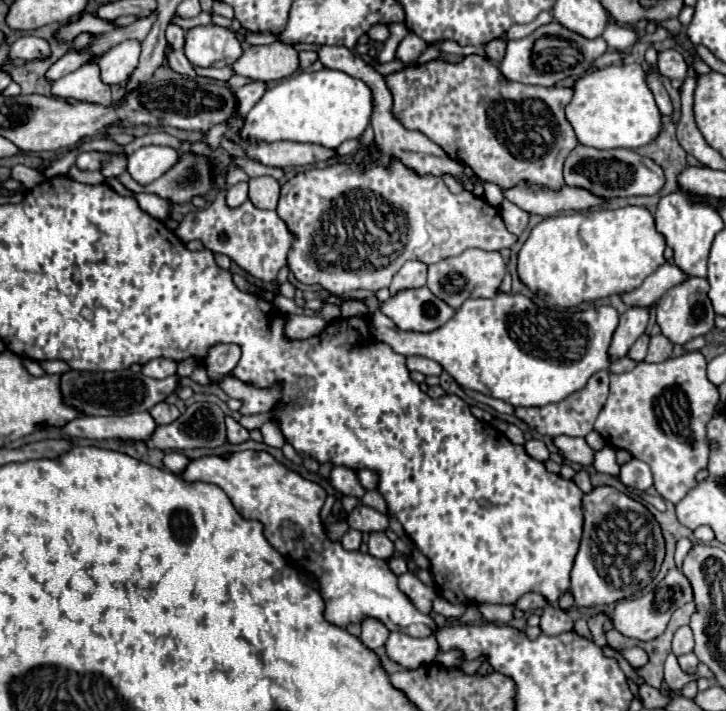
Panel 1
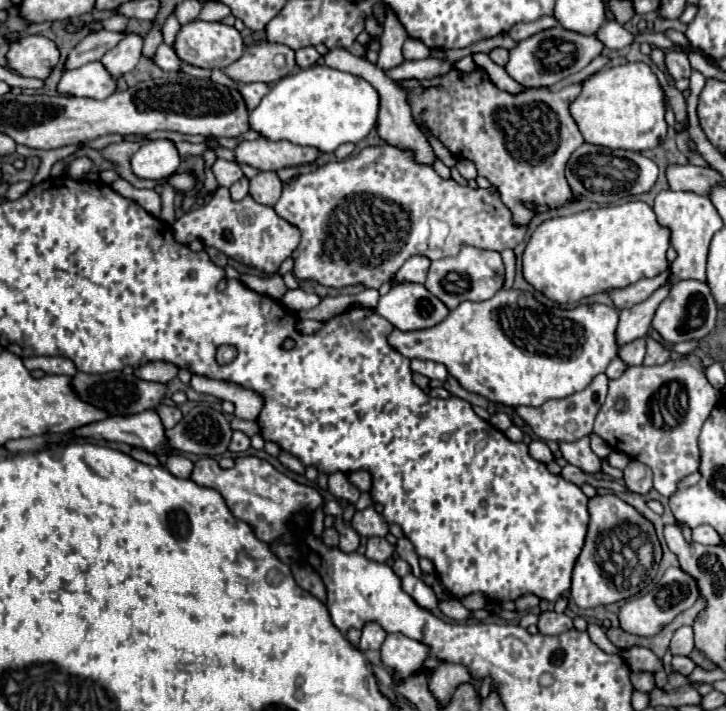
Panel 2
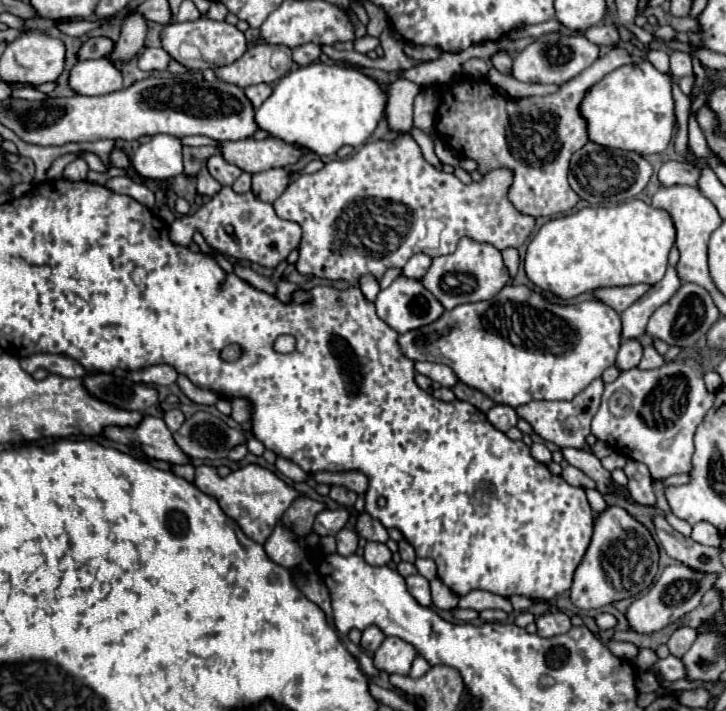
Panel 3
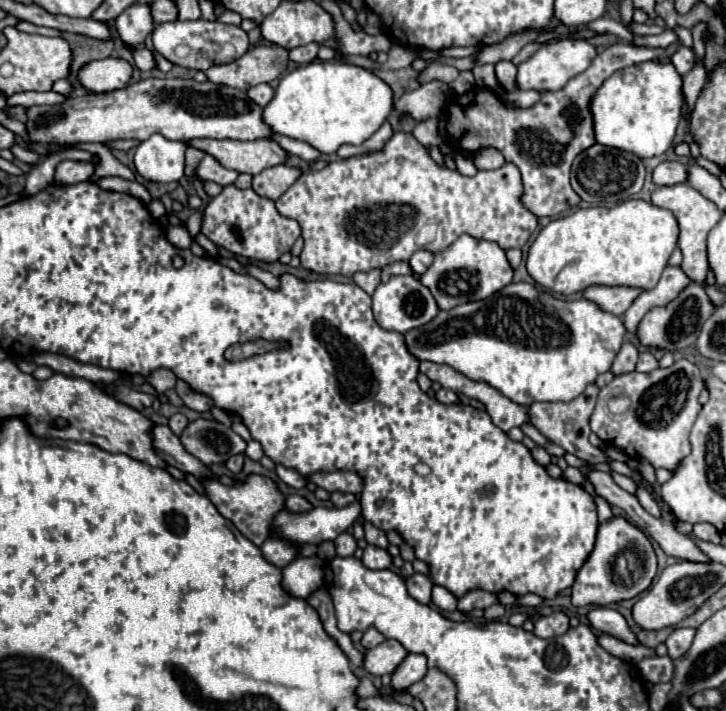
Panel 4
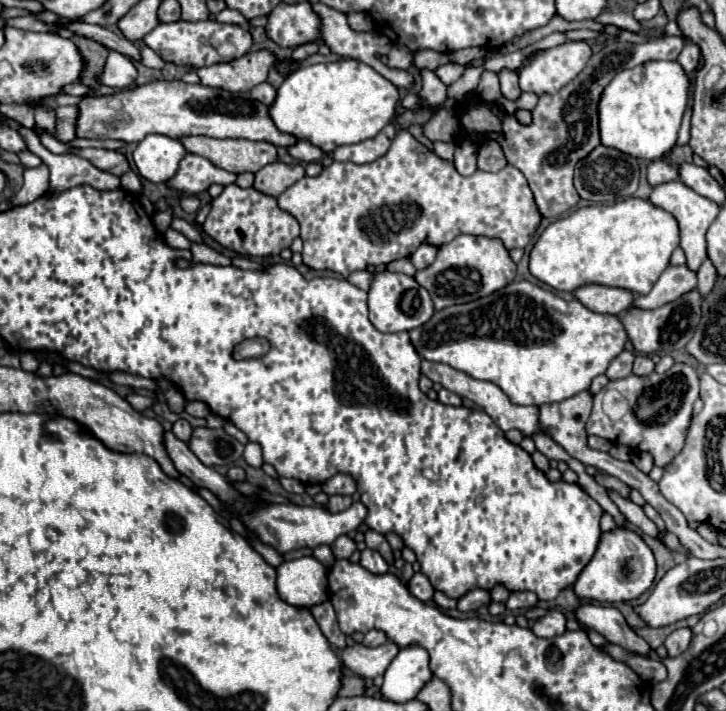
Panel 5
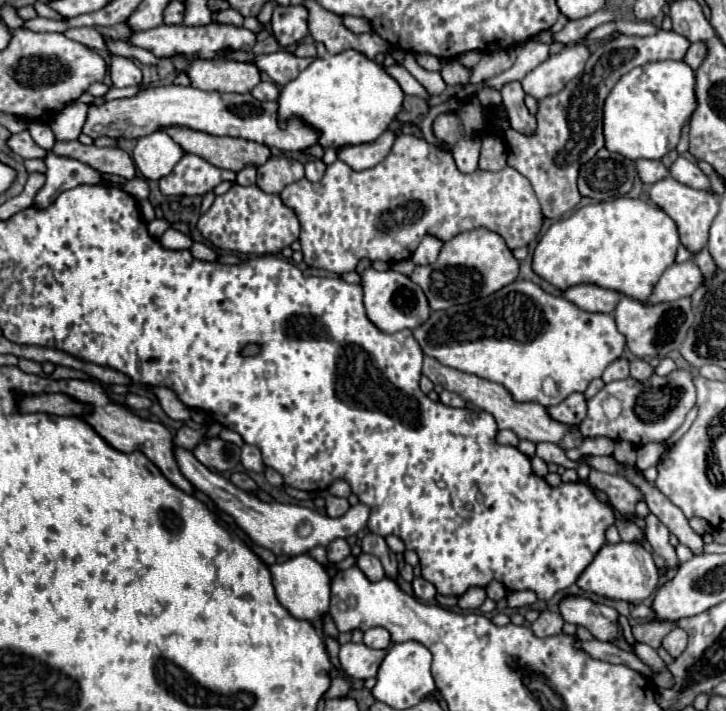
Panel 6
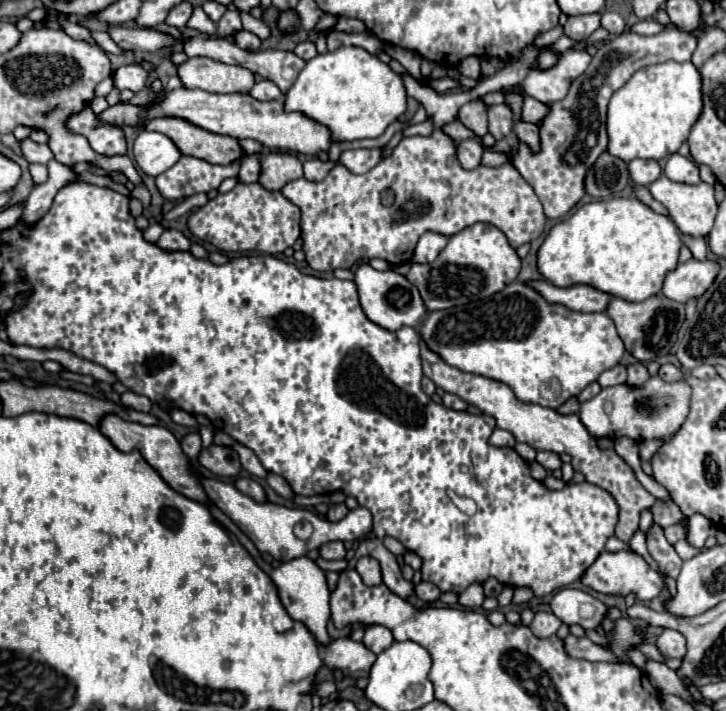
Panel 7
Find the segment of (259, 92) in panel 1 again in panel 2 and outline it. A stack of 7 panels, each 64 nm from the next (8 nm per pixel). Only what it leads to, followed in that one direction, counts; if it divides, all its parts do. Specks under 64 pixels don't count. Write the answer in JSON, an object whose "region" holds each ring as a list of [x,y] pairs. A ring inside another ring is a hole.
{"region":[[[244,84],[244,86],[240,86],[240,94],[246,98],[246,106],[248,106],[248,110],[254,110],[258,104],[260,104],[260,100],[268,94],[268,84]]]}

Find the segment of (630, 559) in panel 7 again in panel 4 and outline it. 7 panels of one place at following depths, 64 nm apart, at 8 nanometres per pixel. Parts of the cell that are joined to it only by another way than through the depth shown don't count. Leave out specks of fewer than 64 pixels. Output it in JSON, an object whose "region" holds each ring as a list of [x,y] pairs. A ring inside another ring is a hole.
{"region":[[[616,516],[612,522],[600,524],[600,530],[596,536],[596,546],[594,546],[592,554],[588,556],[586,564],[580,568],[576,582],[572,586],[572,604],[574,606],[606,606],[612,602],[634,598],[652,584],[654,576],[656,576],[656,554],[654,554],[654,548],[650,544],[648,536],[638,526]],[[630,548],[632,548],[632,552],[642,556],[640,578],[622,576],[618,572],[618,556],[622,556]]]}

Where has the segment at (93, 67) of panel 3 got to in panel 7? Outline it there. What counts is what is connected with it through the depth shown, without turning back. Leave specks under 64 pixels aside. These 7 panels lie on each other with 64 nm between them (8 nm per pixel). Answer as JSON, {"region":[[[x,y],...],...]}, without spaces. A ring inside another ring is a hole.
{"region":[[[128,64],[128,66],[120,66],[116,70],[116,76],[114,76],[114,86],[124,90],[124,88],[130,88],[132,92],[138,92],[146,86],[148,82],[148,70],[138,66],[138,64]]]}

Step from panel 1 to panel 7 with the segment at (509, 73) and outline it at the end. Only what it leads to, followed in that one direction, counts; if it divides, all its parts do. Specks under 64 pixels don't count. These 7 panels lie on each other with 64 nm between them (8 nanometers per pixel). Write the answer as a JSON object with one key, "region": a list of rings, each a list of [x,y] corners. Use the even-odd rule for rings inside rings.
{"region":[[[566,50],[560,58],[560,62],[544,72],[532,70],[522,82],[522,88],[526,90],[528,96],[550,104],[556,100],[562,100],[568,94],[568,88],[576,76],[580,76],[588,64],[590,64],[590,54],[586,50]]]}

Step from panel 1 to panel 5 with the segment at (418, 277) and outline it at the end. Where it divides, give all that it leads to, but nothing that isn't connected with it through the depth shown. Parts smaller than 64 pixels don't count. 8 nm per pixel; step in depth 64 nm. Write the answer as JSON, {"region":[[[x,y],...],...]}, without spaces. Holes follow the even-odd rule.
{"region":[[[422,244],[412,256],[410,256],[410,260],[412,260],[412,264],[418,268],[418,270],[422,270],[422,268],[426,268],[426,266],[430,266],[434,260],[436,260],[436,246],[432,246],[432,244]]]}

